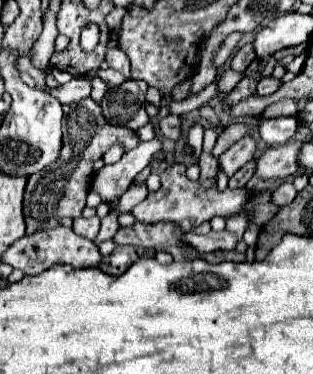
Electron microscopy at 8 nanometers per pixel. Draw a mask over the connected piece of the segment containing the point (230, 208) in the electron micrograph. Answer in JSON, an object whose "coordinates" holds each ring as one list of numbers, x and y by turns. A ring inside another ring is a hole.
{"coordinates":[[174,165,172,169,164,171,162,187,156,193,148,193,148,197,132,209,132,215,136,217,136,221,142,221,142,223,170,221,182,233,188,233,190,229,210,221,216,215,232,217,232,215,240,213,242,205,244,205,244,201,248,201,248,197,250,197,250,191,246,187,244,189,226,189,226,191,218,191,216,187,202,189,200,181,190,181,186,177,184,165]]}

